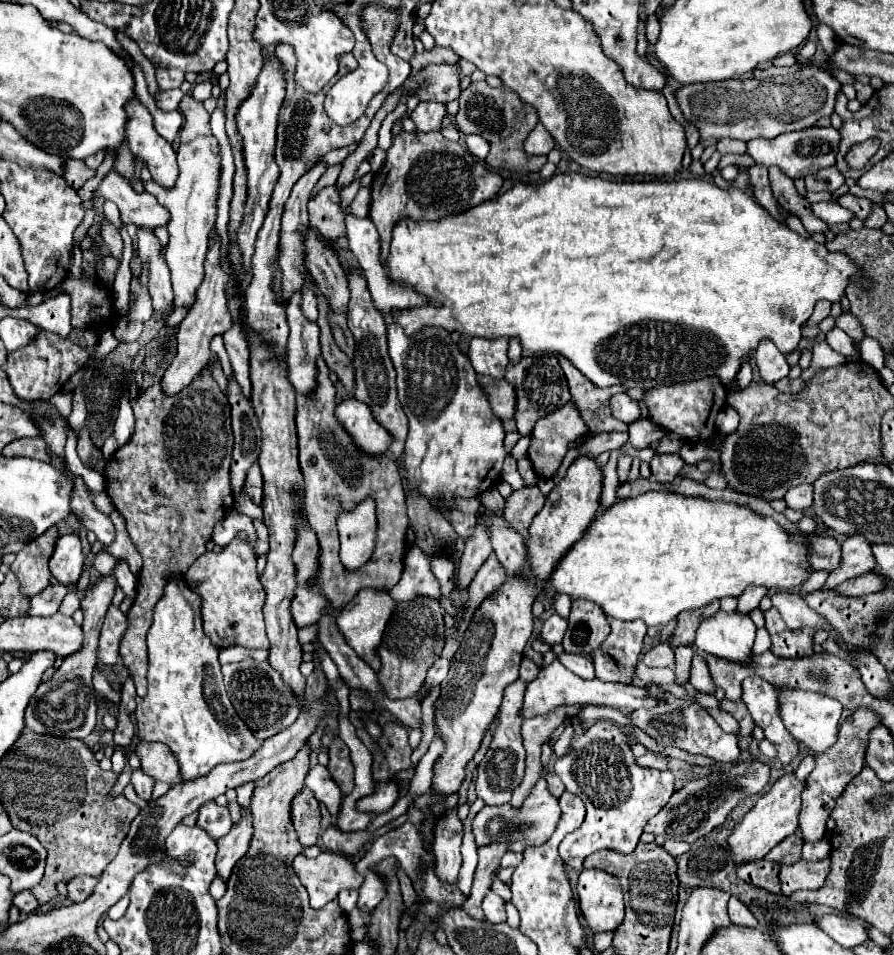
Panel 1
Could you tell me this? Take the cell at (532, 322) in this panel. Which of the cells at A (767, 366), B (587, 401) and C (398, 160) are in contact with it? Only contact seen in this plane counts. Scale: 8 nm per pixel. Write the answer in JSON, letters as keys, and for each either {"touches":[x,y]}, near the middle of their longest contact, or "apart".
{"A":{"touches":[772,341]},"B":{"touches":[588,377]},"C":{"touches":[430,220]}}

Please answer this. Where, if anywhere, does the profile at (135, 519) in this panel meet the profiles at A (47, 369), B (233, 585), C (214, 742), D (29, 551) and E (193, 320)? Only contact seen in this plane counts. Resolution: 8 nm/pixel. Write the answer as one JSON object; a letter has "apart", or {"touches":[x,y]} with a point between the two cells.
{"A":"apart","B":{"touches":[193,563]},"C":{"touches":[148,630]},"D":"apart","E":{"touches":[183,387]}}

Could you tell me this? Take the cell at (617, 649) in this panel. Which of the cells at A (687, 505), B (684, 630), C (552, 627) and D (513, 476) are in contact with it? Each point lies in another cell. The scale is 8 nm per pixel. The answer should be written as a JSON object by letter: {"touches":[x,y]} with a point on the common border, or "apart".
{"A":{"touches":[630,620]},"B":"apart","C":"apart","D":"apart"}

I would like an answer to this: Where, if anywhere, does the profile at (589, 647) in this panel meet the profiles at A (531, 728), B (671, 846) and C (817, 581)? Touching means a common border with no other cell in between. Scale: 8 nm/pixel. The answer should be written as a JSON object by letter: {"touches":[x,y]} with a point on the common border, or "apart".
{"A":"apart","B":"apart","C":"apart"}

